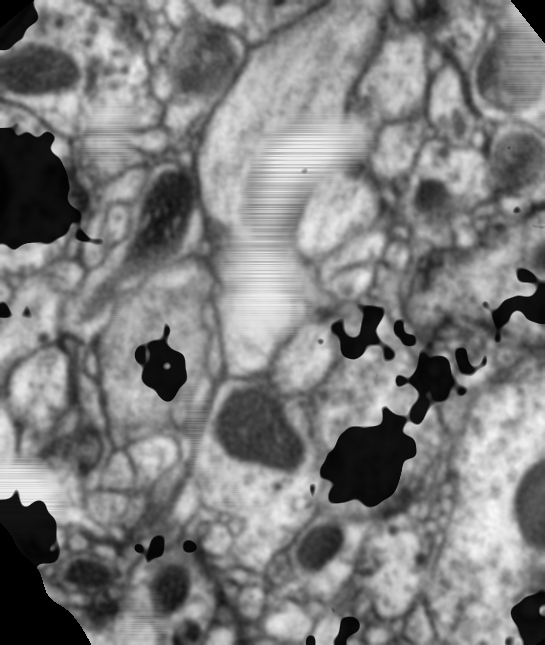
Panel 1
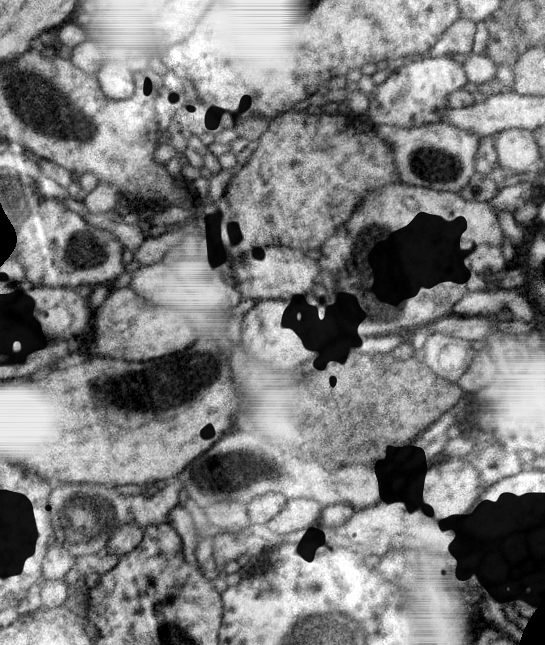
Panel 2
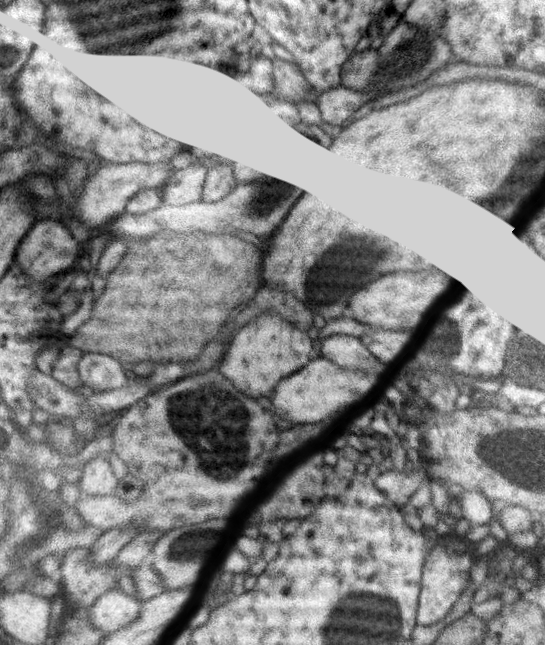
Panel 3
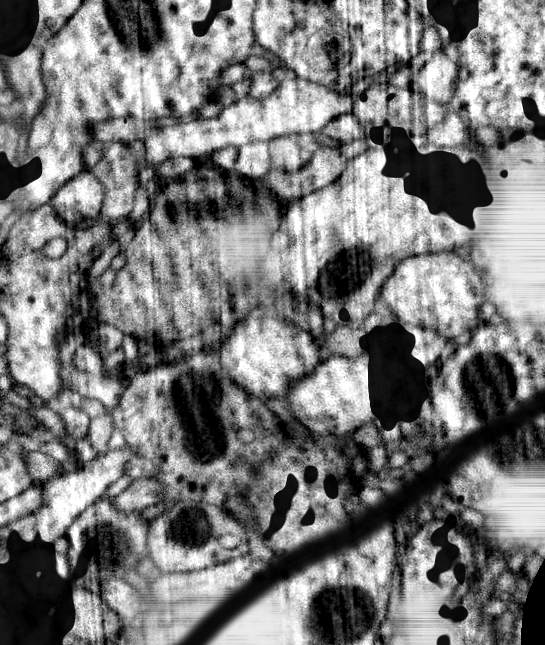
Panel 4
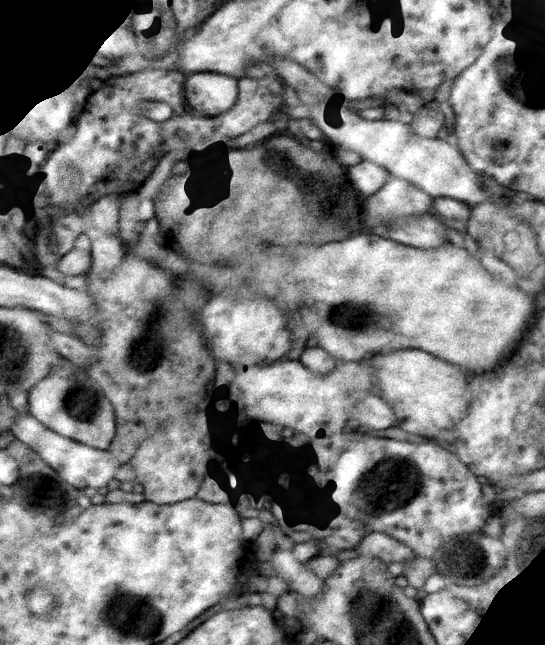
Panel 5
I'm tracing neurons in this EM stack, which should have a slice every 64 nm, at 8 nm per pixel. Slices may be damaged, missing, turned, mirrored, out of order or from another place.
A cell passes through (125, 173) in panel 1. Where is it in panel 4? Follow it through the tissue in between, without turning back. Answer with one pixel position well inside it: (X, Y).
(290, 152)

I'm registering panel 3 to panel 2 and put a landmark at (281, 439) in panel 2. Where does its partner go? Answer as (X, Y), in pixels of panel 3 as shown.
(227, 246)

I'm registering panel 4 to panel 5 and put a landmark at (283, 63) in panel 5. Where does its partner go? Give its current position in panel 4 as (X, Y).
(115, 129)

